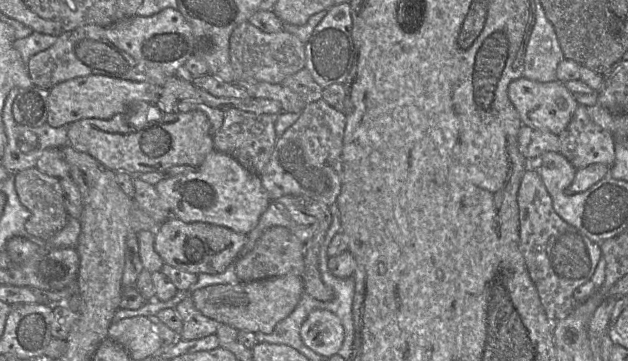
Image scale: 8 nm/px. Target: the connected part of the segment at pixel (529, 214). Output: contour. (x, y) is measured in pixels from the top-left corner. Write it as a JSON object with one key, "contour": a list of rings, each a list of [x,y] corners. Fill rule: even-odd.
{"contour":[[[527,168],[517,195],[520,251],[535,284],[547,317],[553,322],[566,318],[577,306],[574,291],[590,281],[601,258],[600,244],[565,222],[553,209],[537,170]]]}

